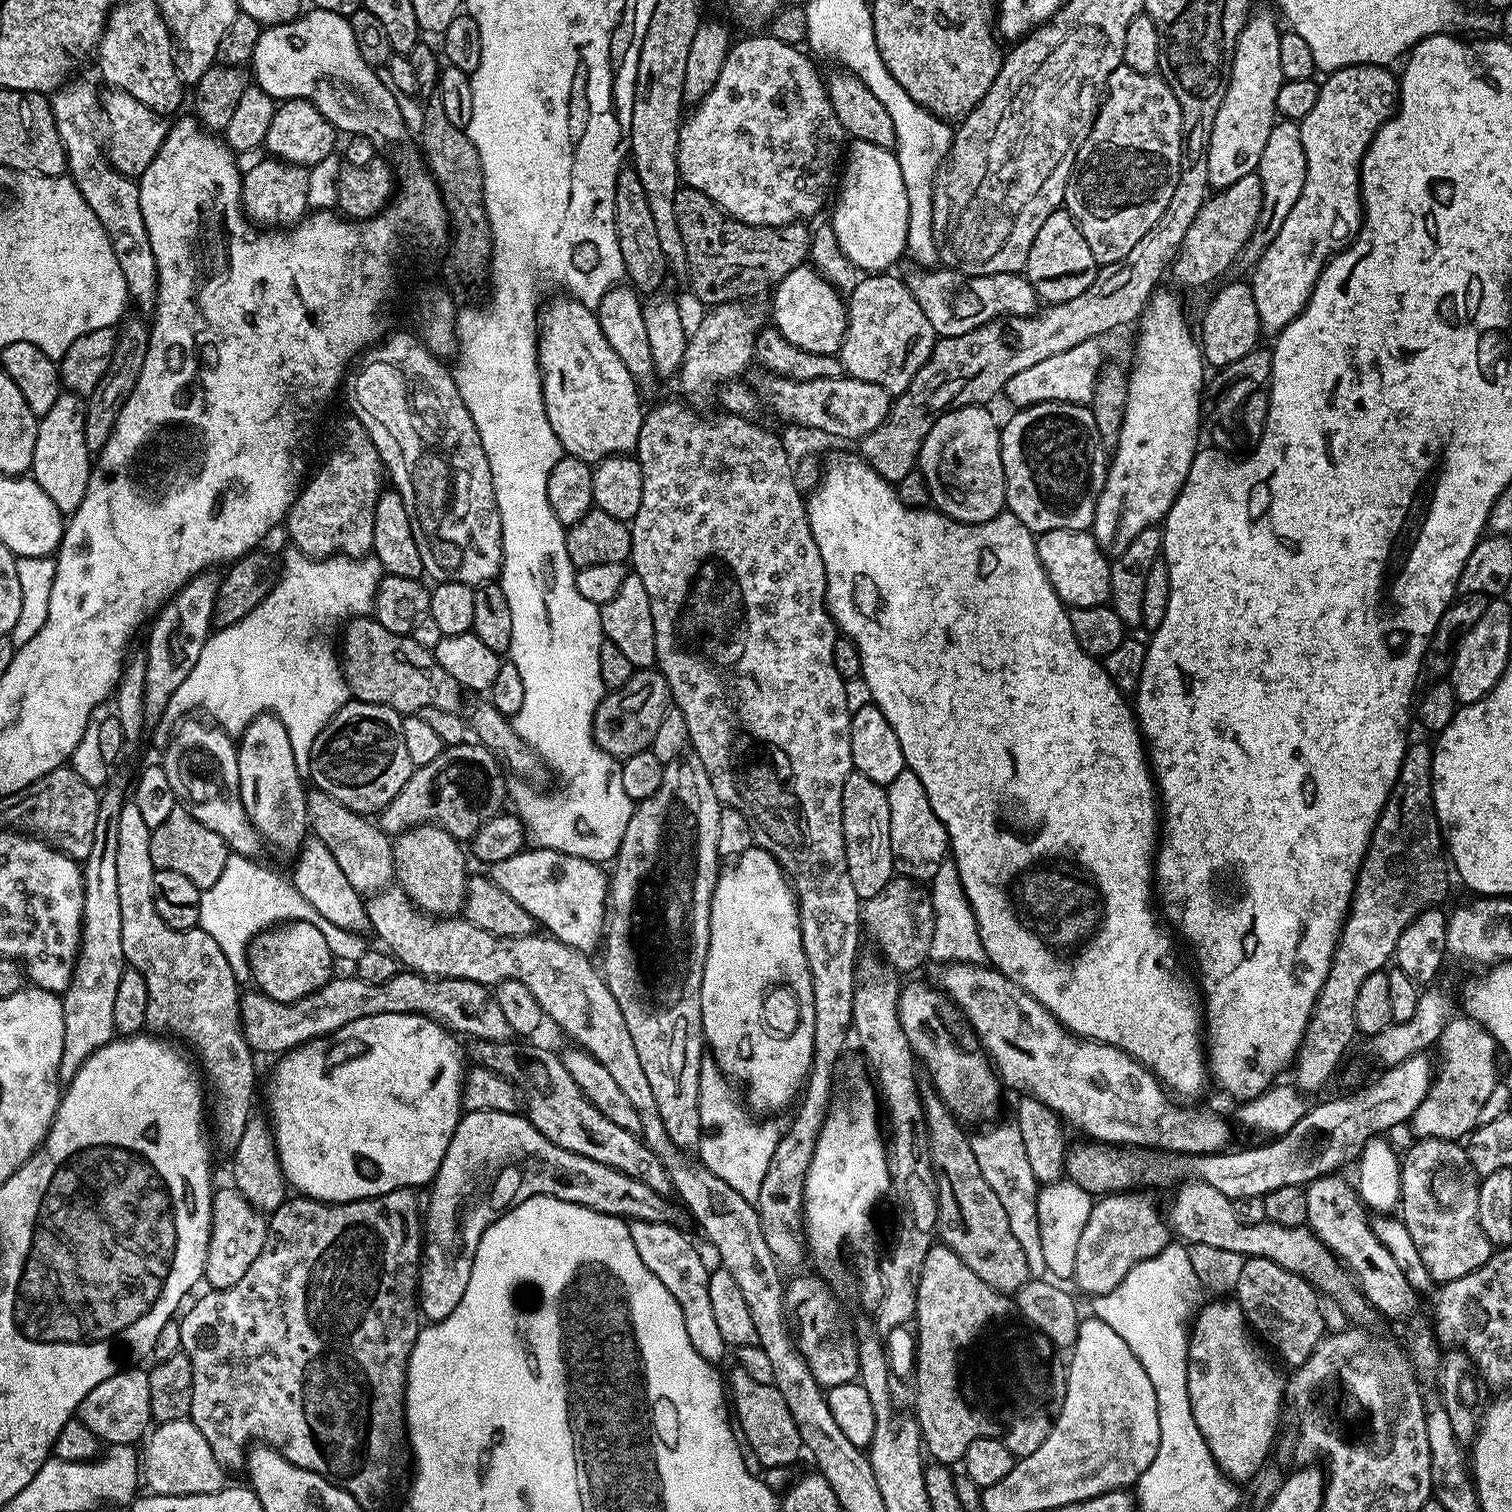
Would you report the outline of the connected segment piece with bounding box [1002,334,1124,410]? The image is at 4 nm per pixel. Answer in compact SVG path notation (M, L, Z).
M1115 335L1095 336L1086 342L1078 342L1078 346L1070 346L1070 350L1062 350L1062 354L1053 354L1050 358L1042 358L1027 370L1018 370L1010 382L1006 382L1002 396L1008 399L1013 409L1028 408L1032 404L1042 402L1066 402L1067 404L1091 405L1094 386L1098 374L1105 364L1113 359L1115 352L1120 352L1124 344L1115 340Z

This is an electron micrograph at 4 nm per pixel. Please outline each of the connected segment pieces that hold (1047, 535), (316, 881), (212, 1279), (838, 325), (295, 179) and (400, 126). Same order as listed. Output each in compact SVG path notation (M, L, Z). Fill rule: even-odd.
M1050 530L1036 536L1038 558L1058 594L1058 598L1069 608L1085 608L1108 604L1112 599L1110 574L1112 566L1109 557L1098 546L1091 531Z
M315 838L305 839L295 860L296 865L292 868L290 883L297 888L299 894L302 894L302 898L310 902L317 917L325 925L333 924L344 932L360 932L368 928L368 910L365 901L360 893L350 886L349 879L342 874L334 855L322 841Z
M234 1186L217 1187L212 1194L212 1229L208 1253L204 1263L203 1279L213 1289L234 1286L250 1270L250 1265L258 1254L262 1254L262 1246L268 1237L268 1220L265 1213L258 1211Z
M801 266L783 276L775 285L774 291L776 293L772 296L771 323L782 334L782 338L786 338L786 342L794 342L794 346L810 354L835 356L839 353L848 325L848 306L845 297L837 292L834 286L830 286L826 278L822 278L819 272L811 266Z
M263 158L252 169L247 169L246 182L240 185L240 200L244 203L244 215L257 226L268 230L284 230L294 226L304 219L309 211L307 190L310 185L309 169L301 168L298 164L285 164L283 160Z
M313 7L311 11L261 31L250 61L255 83L276 102L312 101L341 133L370 138L377 149L409 139L395 95L382 86L377 69L362 58L348 17L325 8Z

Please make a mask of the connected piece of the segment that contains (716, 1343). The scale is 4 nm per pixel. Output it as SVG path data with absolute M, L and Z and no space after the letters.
M634 1220L628 1224L630 1238L634 1238L634 1246L638 1246L638 1258L646 1262L650 1274L674 1294L678 1306L682 1306L682 1318L686 1318L686 1332L690 1334L690 1342L702 1358L716 1366L723 1358L726 1345L722 1333L714 1319L714 1309L710 1307L710 1282L708 1281L709 1265L704 1265L700 1252L679 1232L676 1224L659 1224Z

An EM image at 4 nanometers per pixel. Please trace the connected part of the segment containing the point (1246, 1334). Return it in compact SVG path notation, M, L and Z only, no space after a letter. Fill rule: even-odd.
M1216 1298L1213 1304L1205 1303L1197 1311L1191 1325L1188 1337L1188 1389L1190 1390L1190 1410L1194 1414L1194 1422L1198 1422L1198 1430L1202 1430L1202 1438L1206 1438L1206 1446L1214 1458L1214 1462L1222 1469L1224 1475L1233 1482L1248 1480L1264 1464L1272 1443L1276 1440L1276 1427L1280 1424L1280 1403L1285 1403L1285 1377L1280 1377L1280 1372L1268 1361L1269 1353L1262 1347L1261 1341L1257 1339L1251 1328L1246 1326L1244 1312L1240 1305L1232 1298Z

